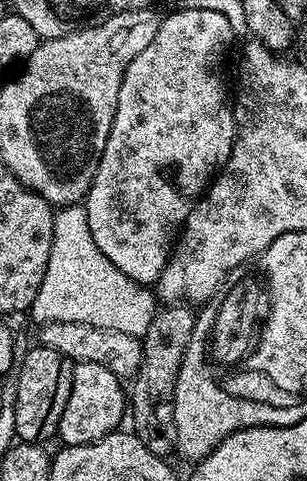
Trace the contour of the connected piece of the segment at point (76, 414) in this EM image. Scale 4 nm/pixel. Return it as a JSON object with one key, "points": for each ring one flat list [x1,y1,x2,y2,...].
{"points":[[77,361,72,366,72,386,70,399,66,399,66,411,62,419,58,437,64,445,89,445,121,428,120,420,126,417,126,389,121,378,115,377,109,369,98,363]]}

